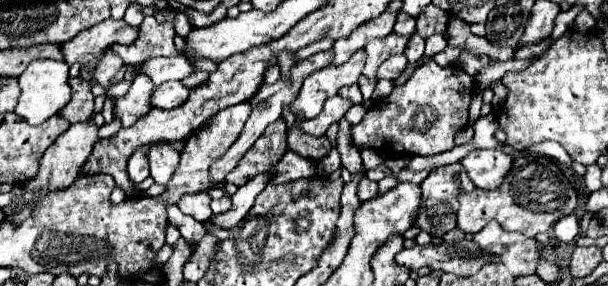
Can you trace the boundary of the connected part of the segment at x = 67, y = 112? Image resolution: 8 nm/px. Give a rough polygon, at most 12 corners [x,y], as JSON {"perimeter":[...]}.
{"perimeter":[[69,79],[71,101],[63,119],[83,123],[93,115],[93,93],[85,79]]}

